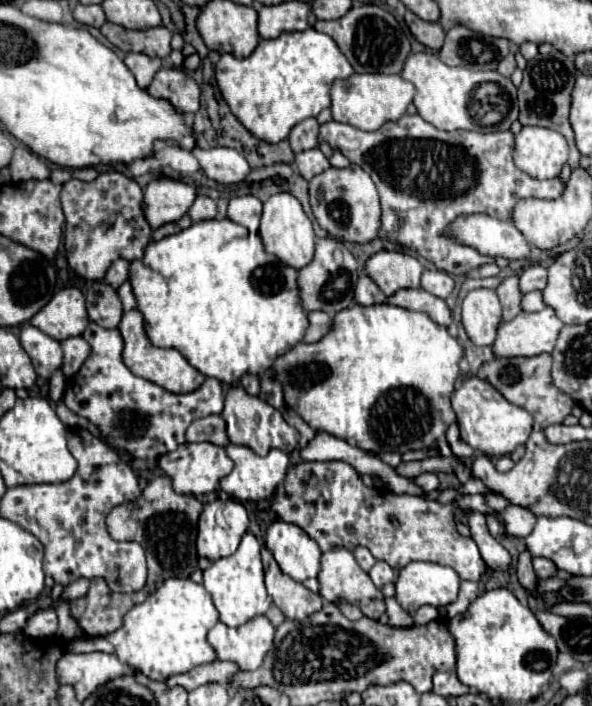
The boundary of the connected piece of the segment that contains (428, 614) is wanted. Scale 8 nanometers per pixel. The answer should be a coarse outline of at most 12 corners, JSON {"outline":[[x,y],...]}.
{"outline":[[423,605],[415,611],[415,625],[437,619],[435,607]]}

